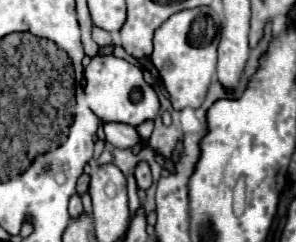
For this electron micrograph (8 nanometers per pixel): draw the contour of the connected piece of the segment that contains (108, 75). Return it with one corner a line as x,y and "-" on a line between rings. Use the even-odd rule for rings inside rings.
94,56
92,62
84,70
86,76
86,104
102,122
124,122
130,126
138,126
144,120
154,120
160,102
152,86
144,82
142,70
134,64
116,58
116,56

